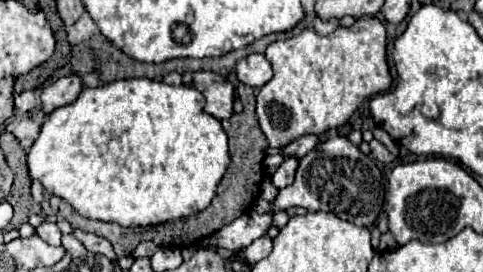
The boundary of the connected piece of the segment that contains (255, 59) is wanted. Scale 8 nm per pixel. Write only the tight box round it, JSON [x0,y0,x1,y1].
[236,54,272,88]

